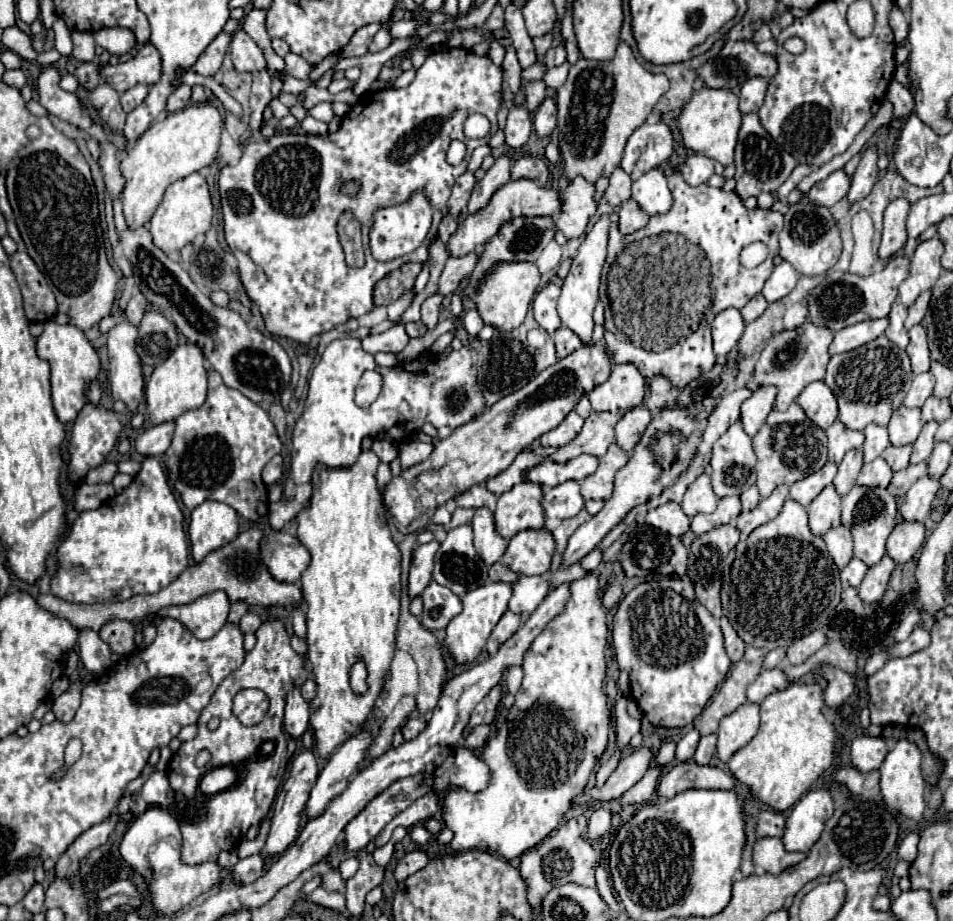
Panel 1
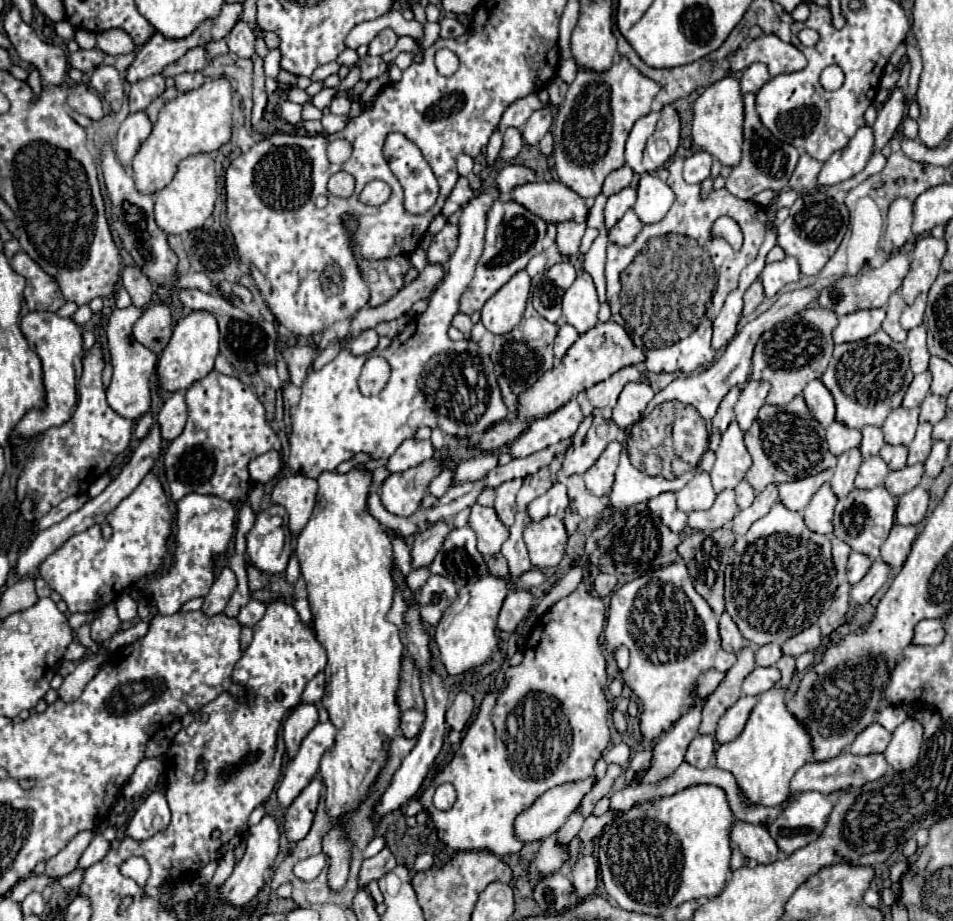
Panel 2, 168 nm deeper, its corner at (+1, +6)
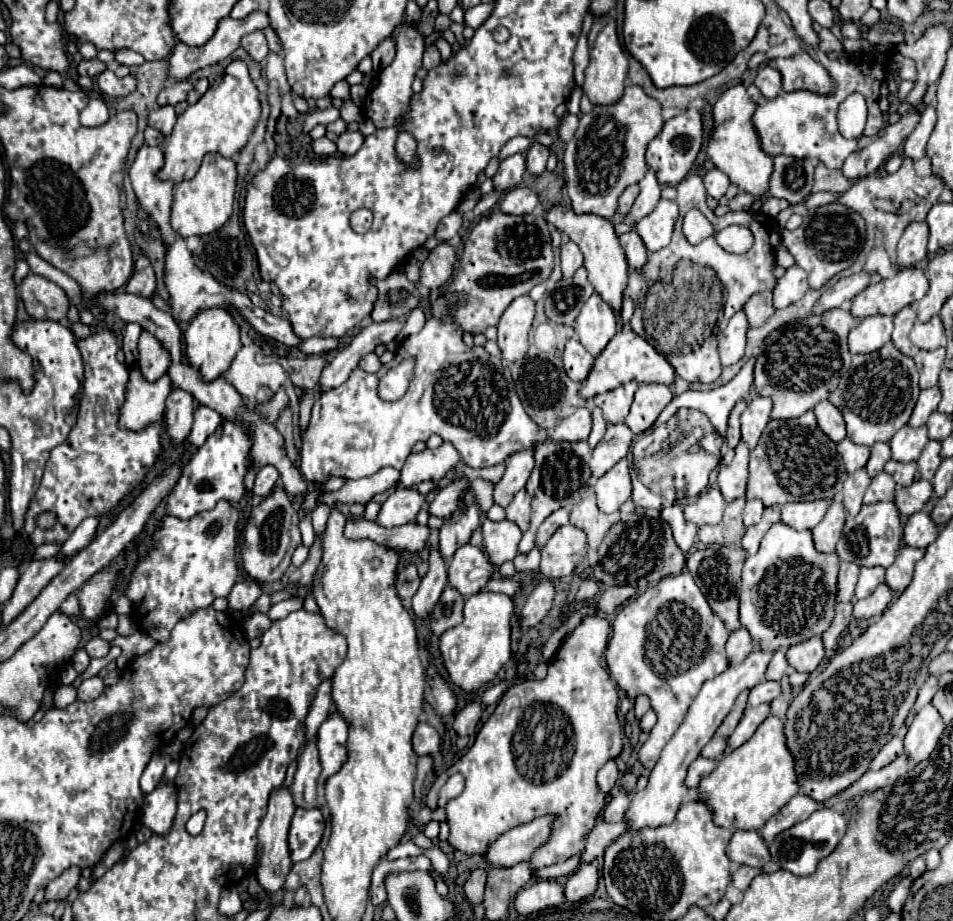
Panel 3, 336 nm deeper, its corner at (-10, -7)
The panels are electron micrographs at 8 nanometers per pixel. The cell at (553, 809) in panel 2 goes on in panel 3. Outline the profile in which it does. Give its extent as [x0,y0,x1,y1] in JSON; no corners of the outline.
[483,816,551,866]

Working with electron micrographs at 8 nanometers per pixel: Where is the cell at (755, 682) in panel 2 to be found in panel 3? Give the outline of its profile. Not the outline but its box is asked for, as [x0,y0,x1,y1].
[749,682,781,706]

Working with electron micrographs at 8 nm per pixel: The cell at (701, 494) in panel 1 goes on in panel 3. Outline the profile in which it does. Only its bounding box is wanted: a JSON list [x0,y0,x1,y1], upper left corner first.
[685,486,727,526]

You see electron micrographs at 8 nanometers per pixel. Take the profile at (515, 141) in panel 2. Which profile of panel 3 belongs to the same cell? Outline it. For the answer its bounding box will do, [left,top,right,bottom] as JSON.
[493,154,525,194]

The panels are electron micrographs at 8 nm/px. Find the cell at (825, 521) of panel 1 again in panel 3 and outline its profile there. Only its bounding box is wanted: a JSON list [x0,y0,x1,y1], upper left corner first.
[811,500,847,554]

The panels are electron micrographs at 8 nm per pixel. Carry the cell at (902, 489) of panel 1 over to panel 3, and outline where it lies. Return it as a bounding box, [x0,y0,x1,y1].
[895,480,933,516]

